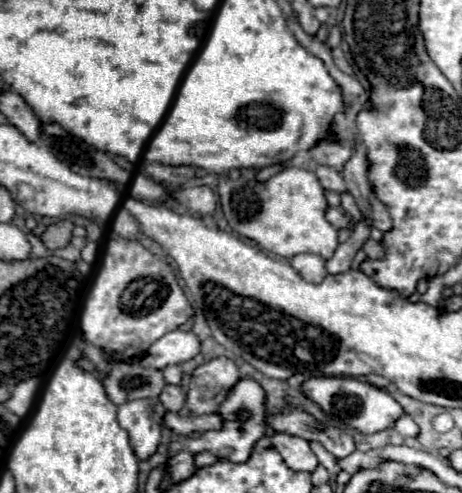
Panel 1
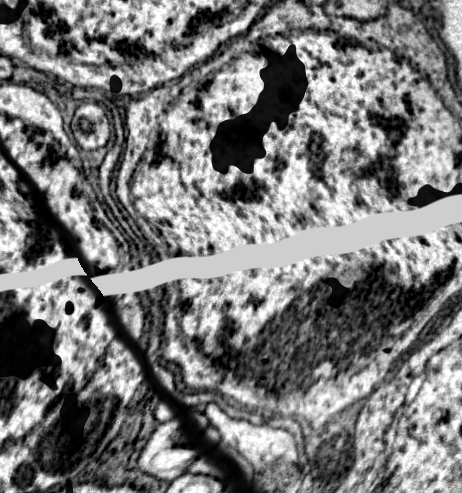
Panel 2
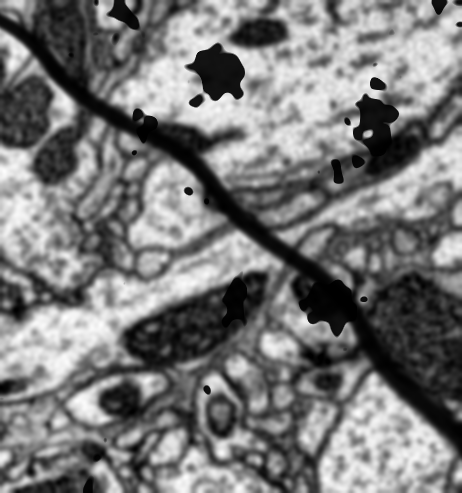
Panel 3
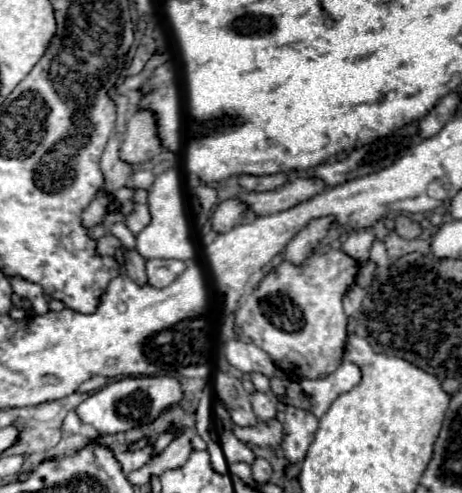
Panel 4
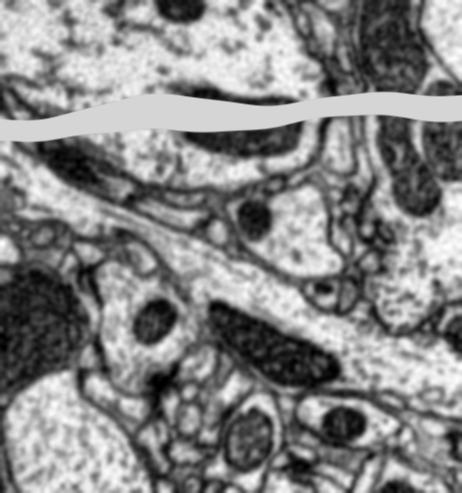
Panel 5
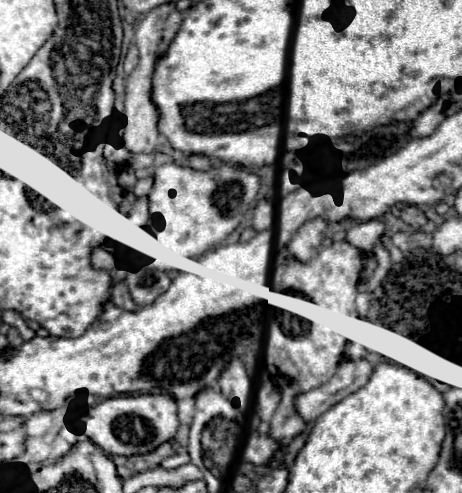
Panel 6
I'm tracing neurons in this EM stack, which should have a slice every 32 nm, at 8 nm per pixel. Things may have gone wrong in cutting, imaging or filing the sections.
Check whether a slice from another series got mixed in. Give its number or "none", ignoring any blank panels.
2

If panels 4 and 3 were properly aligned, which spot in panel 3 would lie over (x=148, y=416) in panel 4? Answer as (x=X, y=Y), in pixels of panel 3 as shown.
(x=140, y=410)

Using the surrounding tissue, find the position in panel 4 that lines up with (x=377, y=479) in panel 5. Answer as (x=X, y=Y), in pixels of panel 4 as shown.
(x=101, y=465)

